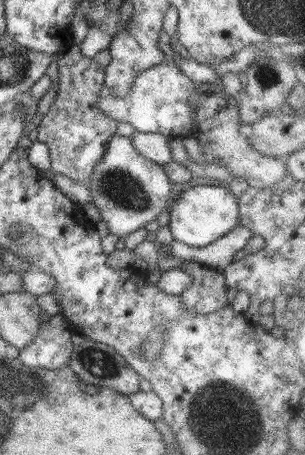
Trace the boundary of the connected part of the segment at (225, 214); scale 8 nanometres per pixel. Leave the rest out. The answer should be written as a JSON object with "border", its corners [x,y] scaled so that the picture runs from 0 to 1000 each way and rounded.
{"border":[[[643,407],[603,422],[567,429],[548,457],[554,486],[548,499],[564,510],[564,523],[610,541],[662,543],[715,527],[741,510],[780,495],[777,435],[741,409]]]}

